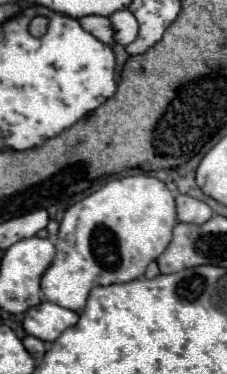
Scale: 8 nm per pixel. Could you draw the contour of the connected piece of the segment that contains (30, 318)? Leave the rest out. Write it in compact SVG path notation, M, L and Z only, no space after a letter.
M43 301L35 307L31 307L27 313L25 313L25 319L23 319L23 329L33 335L33 337L39 337L41 341L55 341L65 329L73 327L77 323L79 315L71 309L65 309L65 307L59 307L55 303L49 303L49 301Z

